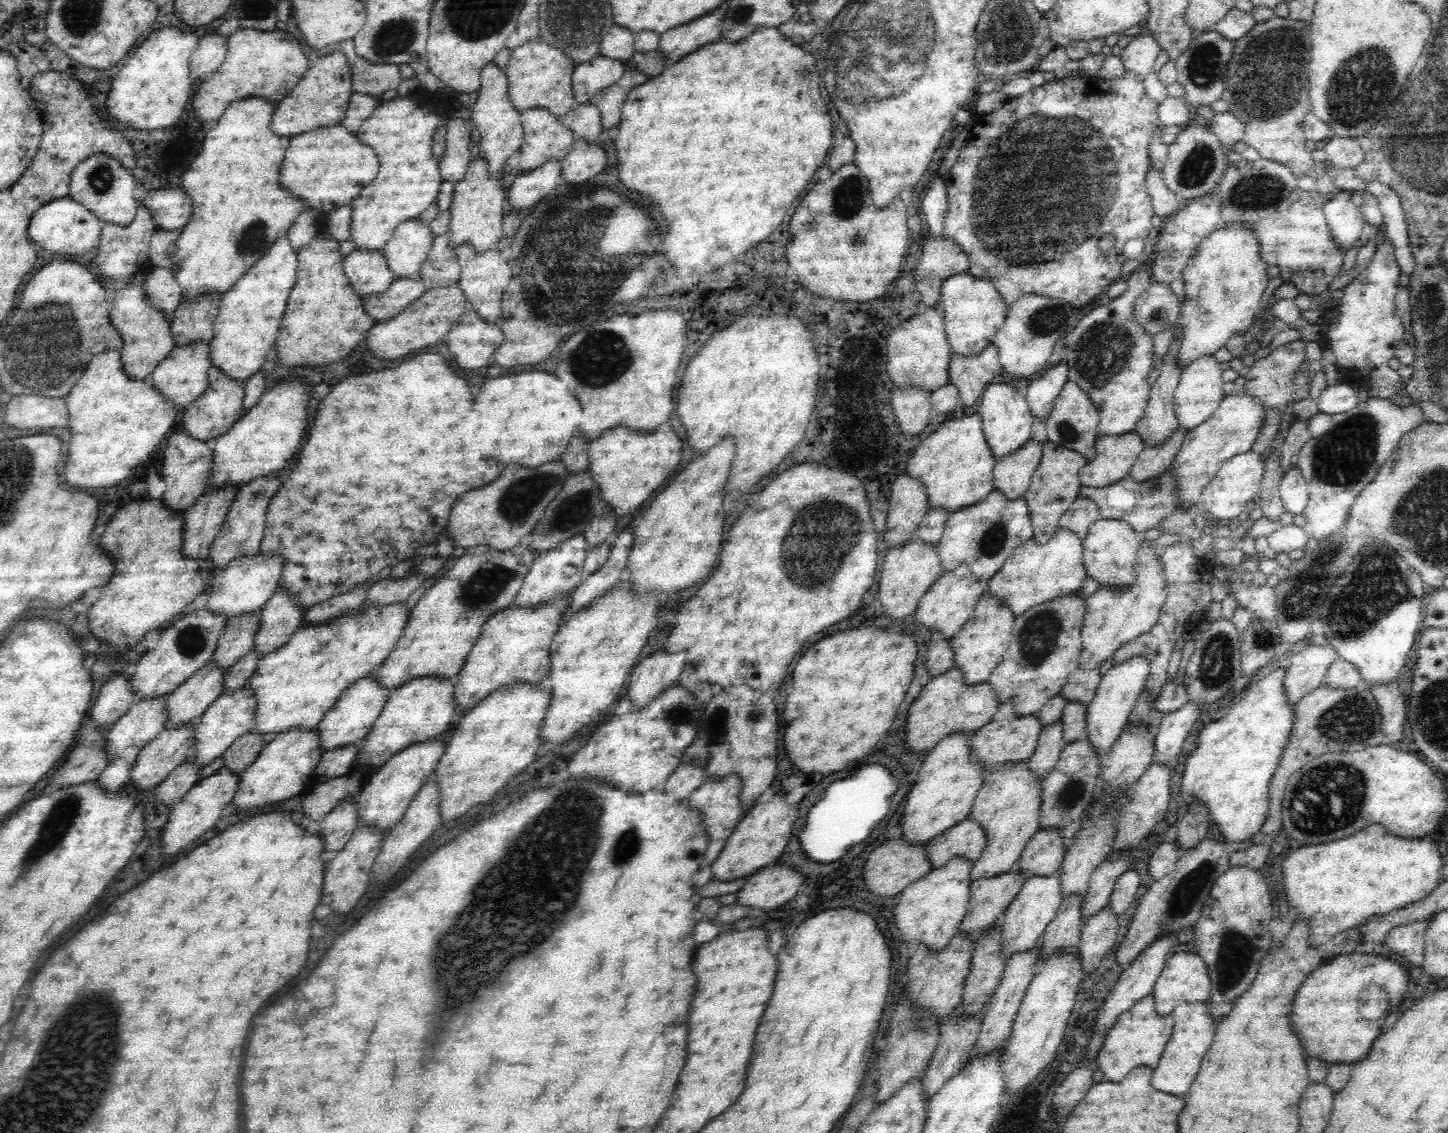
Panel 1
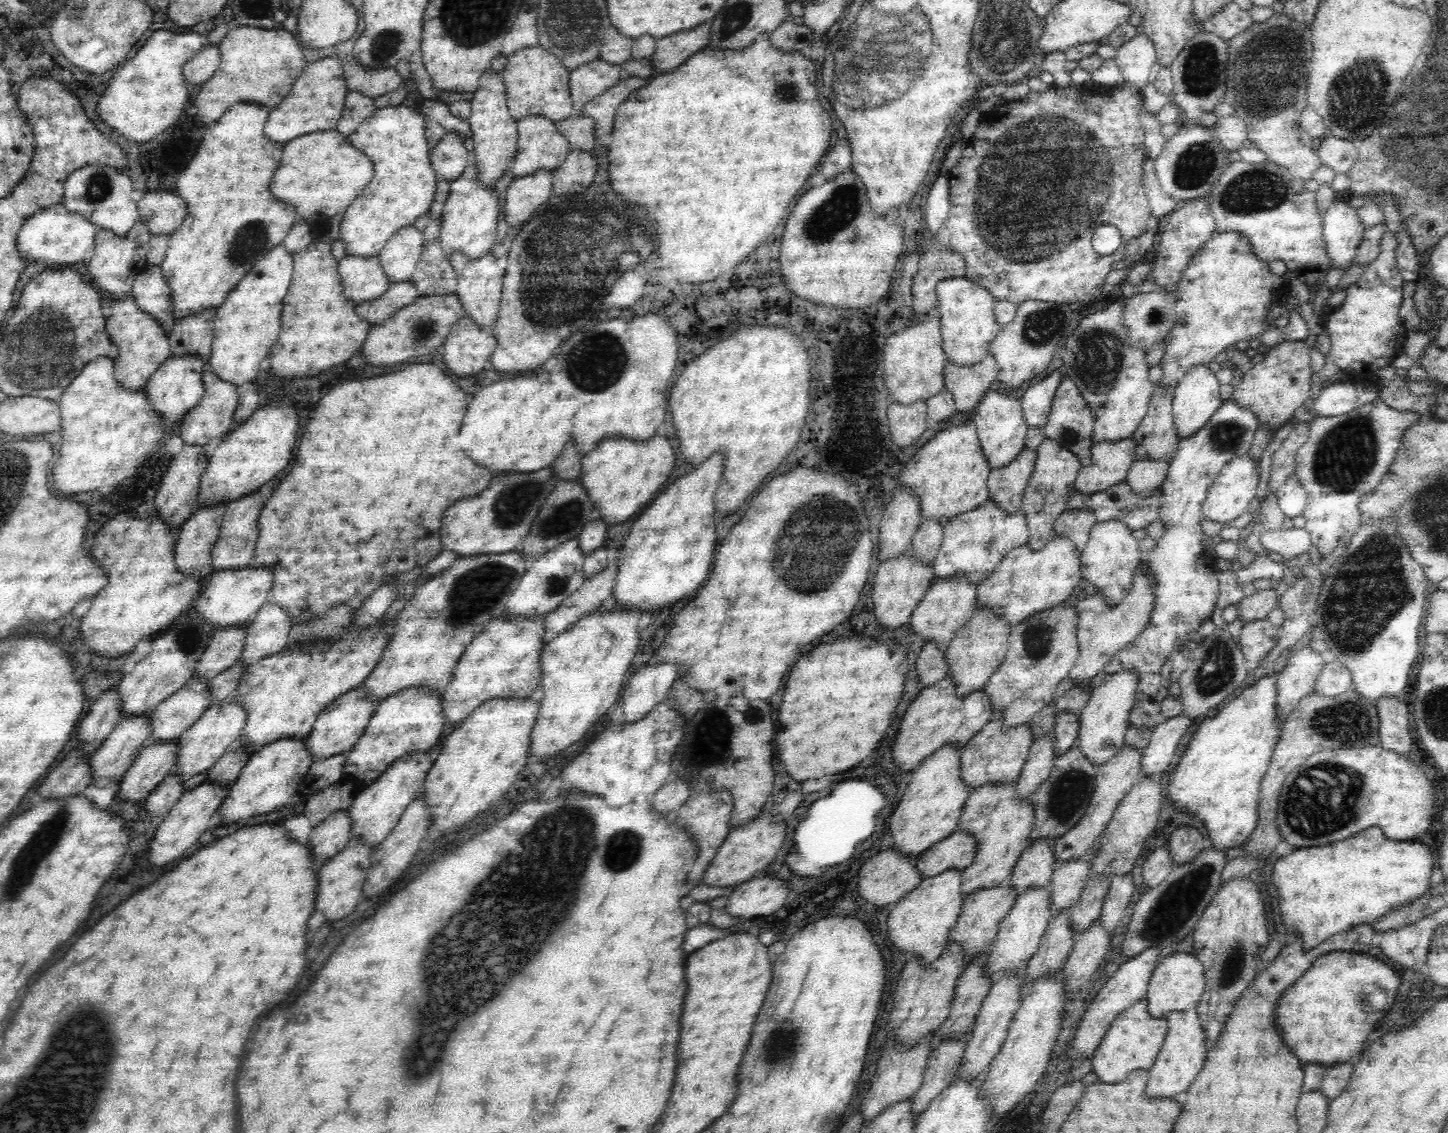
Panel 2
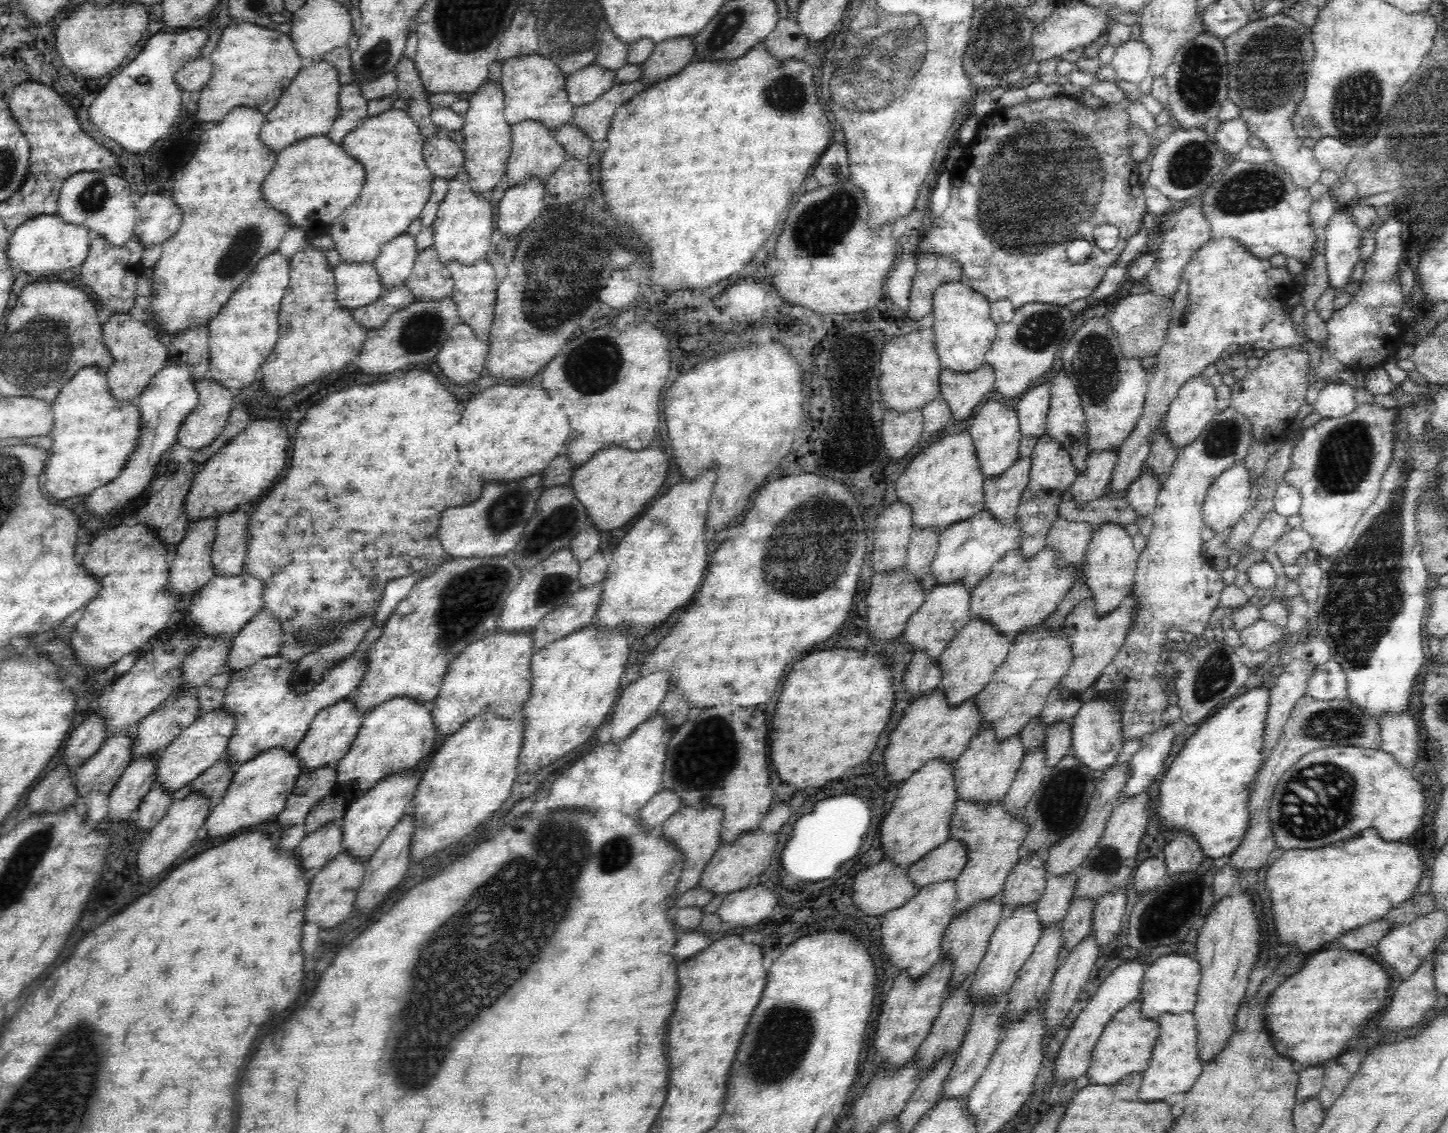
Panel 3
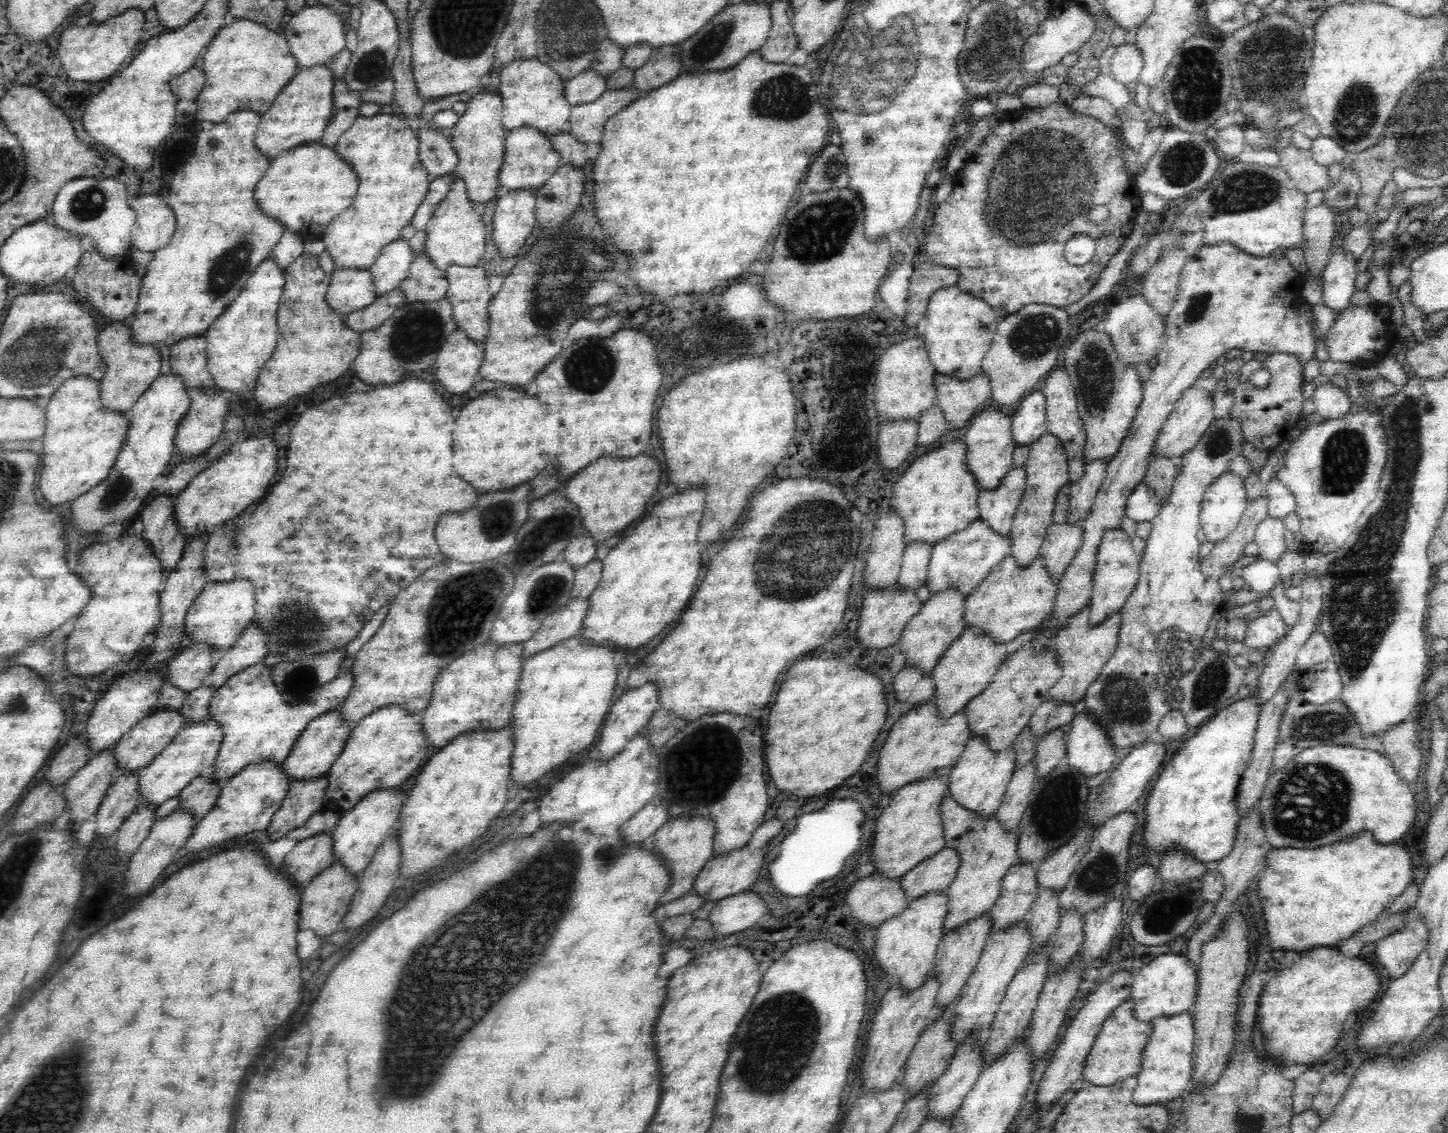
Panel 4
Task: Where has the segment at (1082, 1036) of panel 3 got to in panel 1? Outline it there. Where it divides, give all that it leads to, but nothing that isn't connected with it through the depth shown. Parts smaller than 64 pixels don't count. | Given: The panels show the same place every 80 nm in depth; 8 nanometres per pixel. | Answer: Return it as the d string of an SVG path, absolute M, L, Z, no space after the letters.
M1177 934L1165 935L1159 940L1156 940L1152 945L1149 945L1137 958L1132 962L1132 966L1124 968L1119 976L1116 986L1112 988L1112 992L1108 994L1106 1002L1100 1010L1096 1018L1096 1026L1094 1030L1104 1030L1109 1028L1116 1022L1120 1013L1126 1012L1136 1001L1144 999L1146 996L1151 996L1154 986L1156 986L1157 978L1160 976L1161 970L1168 962L1168 956L1172 948L1178 944Z

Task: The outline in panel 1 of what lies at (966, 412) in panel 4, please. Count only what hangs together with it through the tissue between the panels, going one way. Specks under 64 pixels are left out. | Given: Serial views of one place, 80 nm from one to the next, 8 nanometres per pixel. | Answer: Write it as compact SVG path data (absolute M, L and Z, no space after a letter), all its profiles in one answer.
M993 343L976 356L951 354L949 382L958 388L960 403L972 406L981 399L986 386L994 382L994 376L1000 372L999 356Z

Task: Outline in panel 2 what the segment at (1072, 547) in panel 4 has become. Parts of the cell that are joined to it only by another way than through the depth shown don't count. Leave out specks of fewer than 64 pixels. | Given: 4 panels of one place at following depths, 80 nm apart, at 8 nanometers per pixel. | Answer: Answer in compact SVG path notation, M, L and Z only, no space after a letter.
M1088 509L1068 510L1056 519L1053 529L1056 535L1066 535L1081 553L1088 542L1091 528L1097 522L1094 513Z

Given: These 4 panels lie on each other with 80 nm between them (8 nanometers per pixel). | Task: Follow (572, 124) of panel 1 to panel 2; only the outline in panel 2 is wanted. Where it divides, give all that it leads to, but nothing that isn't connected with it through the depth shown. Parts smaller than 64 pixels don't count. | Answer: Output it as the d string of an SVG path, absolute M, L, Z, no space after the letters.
M571 114L565 119L556 121L555 125L560 134L568 139L571 148L592 151L597 145L593 119L584 114Z

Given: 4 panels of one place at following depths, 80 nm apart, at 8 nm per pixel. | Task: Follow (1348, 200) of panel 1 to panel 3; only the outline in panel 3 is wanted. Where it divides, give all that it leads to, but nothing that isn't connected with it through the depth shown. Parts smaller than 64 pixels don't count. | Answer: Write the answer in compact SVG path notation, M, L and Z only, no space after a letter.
M1338 206L1326 222L1323 244L1325 261L1329 284L1336 288L1337 295L1348 285L1352 268L1359 261L1359 245L1363 231L1354 222L1349 207Z

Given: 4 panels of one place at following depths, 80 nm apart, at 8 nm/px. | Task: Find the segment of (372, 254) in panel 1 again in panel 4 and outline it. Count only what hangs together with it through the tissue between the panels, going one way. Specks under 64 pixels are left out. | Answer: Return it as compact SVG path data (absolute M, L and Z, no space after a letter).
M335 268L325 294L330 308L338 314L350 314L377 299L370 269Z

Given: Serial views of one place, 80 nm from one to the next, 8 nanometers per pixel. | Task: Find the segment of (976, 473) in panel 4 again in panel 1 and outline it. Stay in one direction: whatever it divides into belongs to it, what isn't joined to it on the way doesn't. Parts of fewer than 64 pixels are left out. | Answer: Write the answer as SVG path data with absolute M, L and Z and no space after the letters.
M992 382L981 396L979 414L983 422L983 433L988 441L994 459L1000 460L1018 451L1031 437L1034 416L1029 410L1025 393L1016 388L1016 384Z

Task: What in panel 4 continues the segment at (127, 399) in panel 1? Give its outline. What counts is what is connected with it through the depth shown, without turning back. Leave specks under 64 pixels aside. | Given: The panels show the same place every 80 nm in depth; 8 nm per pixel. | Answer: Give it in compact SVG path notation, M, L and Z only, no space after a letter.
M86 375L74 376L65 380L52 395L46 409L46 430L44 439L44 458L42 470L39 472L38 488L48 505L64 504L82 496L97 484L100 484L109 473L125 442L129 427L129 412L110 411L103 406L100 396L101 381Z

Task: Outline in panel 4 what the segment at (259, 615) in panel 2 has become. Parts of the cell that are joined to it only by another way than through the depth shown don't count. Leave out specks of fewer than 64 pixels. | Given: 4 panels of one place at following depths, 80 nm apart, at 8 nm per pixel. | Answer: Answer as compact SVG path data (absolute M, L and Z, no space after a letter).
M252 622L244 628L240 637L221 655L206 681L212 686L221 687L233 674L260 662L269 653L269 640L261 634L257 623Z

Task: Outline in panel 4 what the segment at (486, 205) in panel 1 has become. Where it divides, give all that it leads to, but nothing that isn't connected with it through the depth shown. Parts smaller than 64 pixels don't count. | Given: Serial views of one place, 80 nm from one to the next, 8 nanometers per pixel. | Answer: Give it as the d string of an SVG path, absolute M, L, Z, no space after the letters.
M453 179L448 194L436 209L425 228L425 251L440 270L447 270L452 263L473 267L480 262L486 250L486 223L483 206L470 202L462 179Z

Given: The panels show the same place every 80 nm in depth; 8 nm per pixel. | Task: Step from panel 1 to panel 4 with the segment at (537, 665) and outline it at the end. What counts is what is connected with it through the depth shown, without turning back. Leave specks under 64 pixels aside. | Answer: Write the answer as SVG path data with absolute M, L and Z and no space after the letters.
M484 642L443 668L433 684L428 706L421 714L427 742L442 748L467 731L495 731L508 726L517 699L517 681L525 663L521 658L523 652L524 643L493 646L492 642Z

